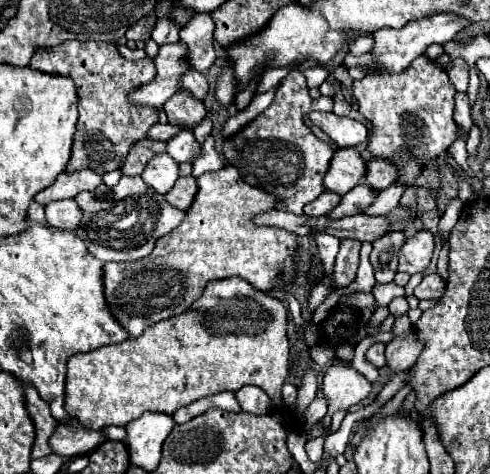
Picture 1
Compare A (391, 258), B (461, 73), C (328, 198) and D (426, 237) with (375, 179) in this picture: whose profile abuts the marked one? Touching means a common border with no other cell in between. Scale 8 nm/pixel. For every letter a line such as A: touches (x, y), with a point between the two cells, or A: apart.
A: apart
B: apart
C: apart
D: apart

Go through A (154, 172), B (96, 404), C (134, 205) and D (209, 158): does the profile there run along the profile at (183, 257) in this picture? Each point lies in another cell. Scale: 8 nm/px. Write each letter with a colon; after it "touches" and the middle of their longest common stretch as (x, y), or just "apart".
A: apart
B: touches (198, 298)
C: touches (152, 249)
D: touches (210, 171)

